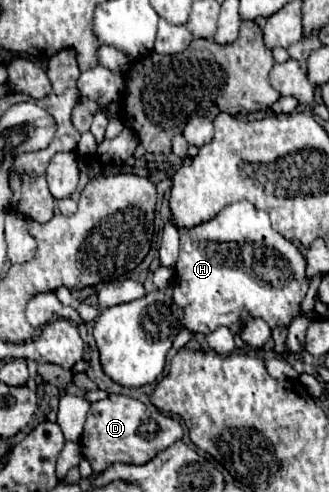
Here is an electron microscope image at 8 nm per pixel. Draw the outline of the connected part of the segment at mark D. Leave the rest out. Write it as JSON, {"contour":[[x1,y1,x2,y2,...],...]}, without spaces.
{"contour":[[110,395,104,401,92,403,80,439,80,449,84,459,92,465,94,473,102,473,116,461,130,461,134,465,146,463,162,449,170,447,176,439,180,439,182,433,182,425,176,419,162,415,158,409,150,409,132,397]]}

